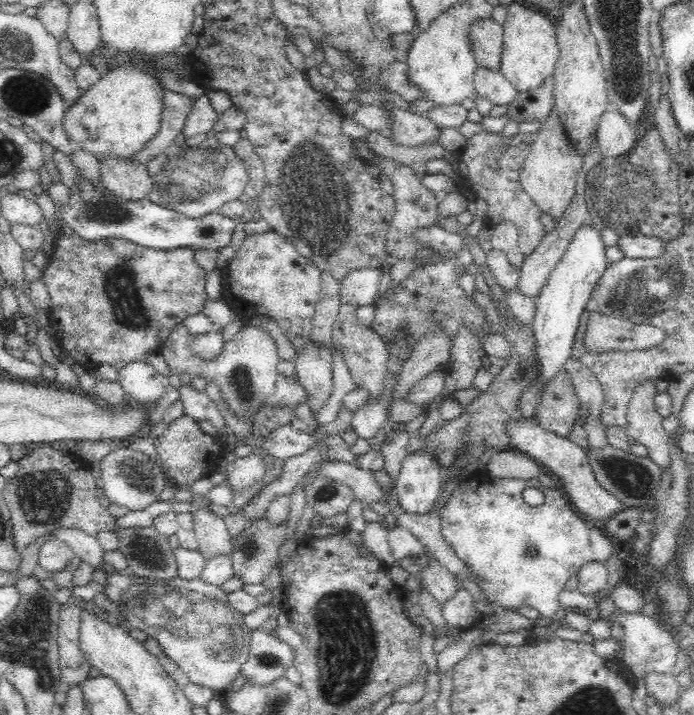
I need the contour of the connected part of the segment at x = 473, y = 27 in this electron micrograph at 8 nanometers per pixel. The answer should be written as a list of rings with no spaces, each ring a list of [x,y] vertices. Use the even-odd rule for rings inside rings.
[[[491,16],[478,17],[470,24],[468,43],[478,65],[499,72],[503,46],[503,27],[500,24]]]

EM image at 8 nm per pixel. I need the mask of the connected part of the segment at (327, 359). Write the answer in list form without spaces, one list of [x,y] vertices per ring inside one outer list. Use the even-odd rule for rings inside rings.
[[[308,339],[297,353],[295,368],[308,408],[315,417],[333,392],[331,348],[315,346]]]

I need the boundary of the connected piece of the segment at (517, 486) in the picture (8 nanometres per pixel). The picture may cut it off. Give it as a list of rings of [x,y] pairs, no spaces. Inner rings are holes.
[[[477,471],[458,484],[456,490],[452,492],[452,496],[448,498],[448,503],[441,513],[441,532],[444,534],[447,544],[452,546],[454,553],[475,572],[477,578],[479,578],[479,586],[481,586],[488,599],[491,600],[493,606],[499,605],[503,606],[502,608],[512,608],[512,606],[515,607],[518,605],[532,606],[538,612],[540,618],[551,618],[555,612],[560,610],[562,606],[558,602],[559,594],[561,591],[564,591],[564,585],[570,580],[573,573],[576,573],[582,567],[582,564],[592,562],[592,560],[605,563],[607,558],[612,554],[612,551],[614,551],[614,545],[611,542],[610,536],[606,534],[603,524],[588,521],[583,516],[580,516],[565,497],[565,492],[562,488],[557,487],[552,489],[540,485],[537,477],[529,478],[528,480],[520,478],[498,478],[498,480],[494,480],[486,472],[481,475]],[[525,488],[540,489],[545,496],[544,504],[541,506],[529,506],[522,497],[522,492],[524,492]]]

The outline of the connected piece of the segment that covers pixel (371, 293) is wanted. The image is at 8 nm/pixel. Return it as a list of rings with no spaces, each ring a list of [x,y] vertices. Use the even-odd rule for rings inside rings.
[[[360,267],[351,270],[343,281],[340,281],[340,300],[350,302],[357,308],[372,304],[378,296],[378,285],[383,270],[379,267]]]

